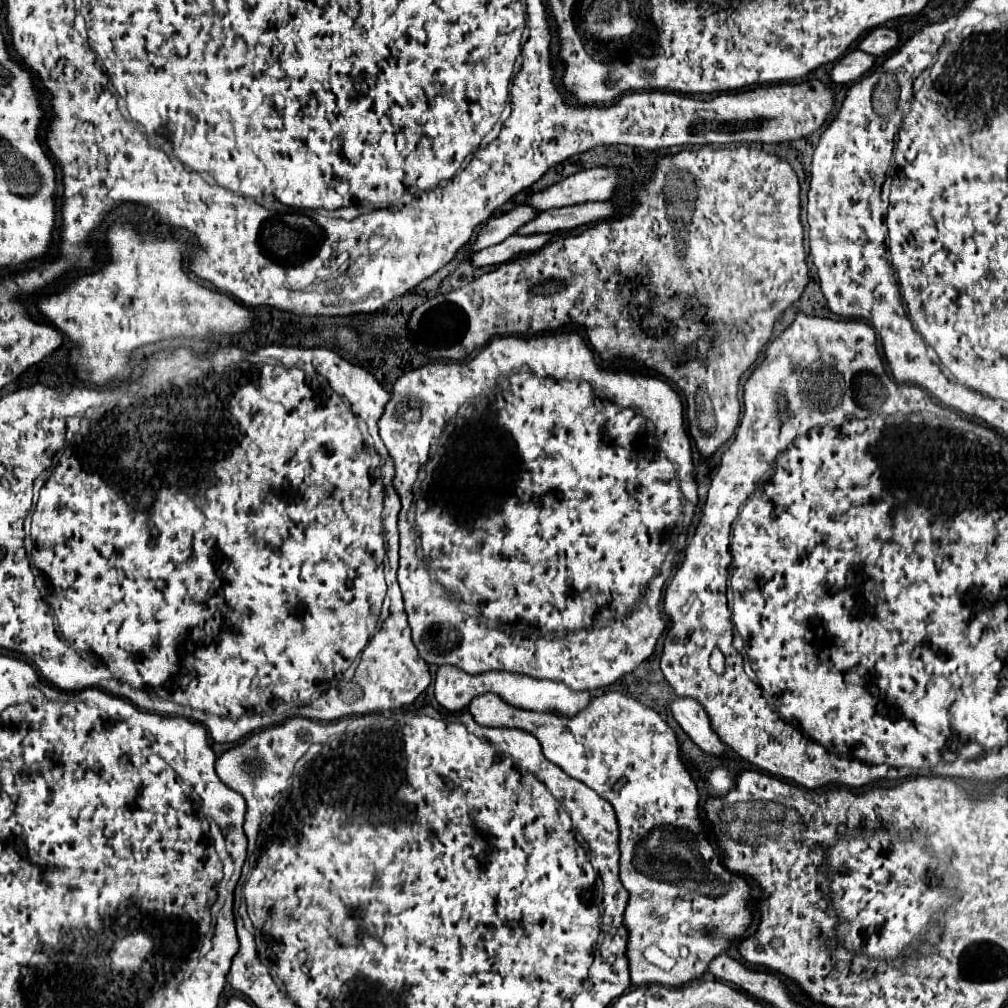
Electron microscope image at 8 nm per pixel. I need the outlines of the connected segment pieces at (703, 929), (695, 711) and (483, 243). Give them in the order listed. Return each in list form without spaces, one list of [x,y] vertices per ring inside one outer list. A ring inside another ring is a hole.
[[[489,692],[473,698],[469,712],[481,726],[521,728],[533,734],[539,740],[549,762],[557,764],[571,778],[581,780],[583,784],[593,788],[615,808],[621,832],[621,882],[629,890],[625,926],[629,928],[627,956],[633,984],[653,982],[663,986],[681,986],[685,982],[691,982],[707,972],[709,962],[717,954],[721,954],[729,946],[729,942],[741,938],[747,932],[751,924],[751,912],[747,910],[749,886],[743,876],[737,876],[723,866],[721,856],[707,840],[707,828],[697,814],[697,786],[679,758],[675,732],[667,726],[667,722],[661,720],[655,710],[619,692],[609,692],[595,696],[589,706],[569,718],[555,712],[531,712],[515,708],[501,700],[497,694]],[[649,944],[657,944],[665,956],[675,958],[675,966],[671,970],[665,970],[651,964],[643,956]]]
[[[677,698],[671,704],[671,712],[679,726],[689,734],[689,738],[707,754],[721,756],[725,754],[727,746],[719,740],[719,736],[711,730],[711,722],[707,718],[707,712],[699,702],[693,698]]]
[[[515,206],[513,210],[501,214],[499,218],[489,218],[483,228],[479,230],[475,242],[471,244],[471,252],[479,252],[483,248],[495,246],[499,242],[503,242],[505,238],[509,238],[519,226],[523,226],[525,222],[533,220],[537,216],[537,212],[529,206]]]

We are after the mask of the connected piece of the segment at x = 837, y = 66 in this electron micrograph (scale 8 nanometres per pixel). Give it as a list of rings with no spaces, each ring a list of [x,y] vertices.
[[[861,50],[847,52],[841,60],[837,60],[829,72],[831,84],[847,84],[859,80],[863,74],[867,74],[875,64],[875,58],[871,54],[865,54]]]

